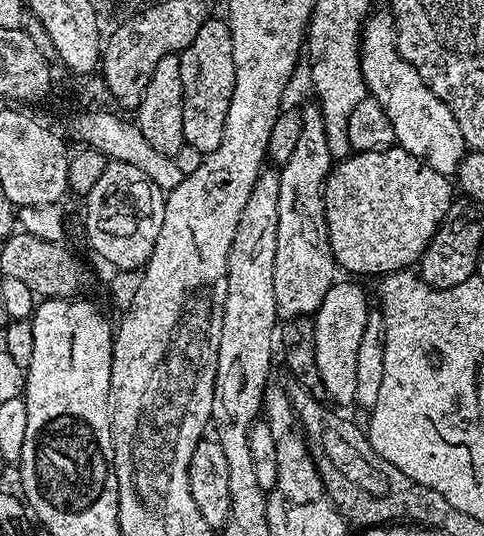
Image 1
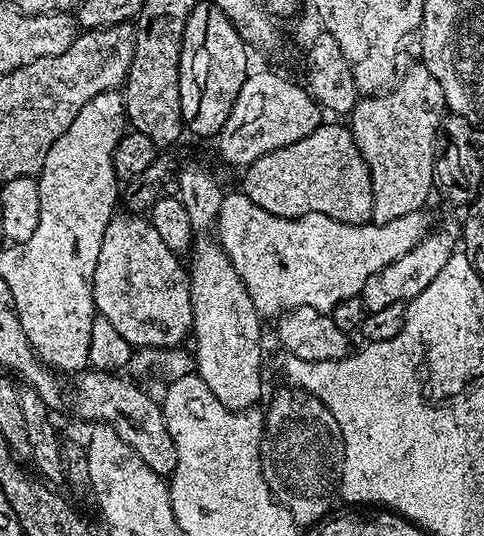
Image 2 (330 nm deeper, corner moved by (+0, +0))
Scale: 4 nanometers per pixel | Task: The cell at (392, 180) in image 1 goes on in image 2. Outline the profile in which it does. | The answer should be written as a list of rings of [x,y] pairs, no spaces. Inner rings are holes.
[[[321,123],[320,127],[314,130],[314,134],[306,134],[302,142],[282,146],[282,150],[274,150],[270,154],[262,154],[262,158],[243,169],[242,176],[244,196],[250,198],[254,206],[262,206],[262,210],[275,216],[305,216],[317,212],[343,224],[367,224],[372,220],[370,170],[354,142],[351,127]]]

